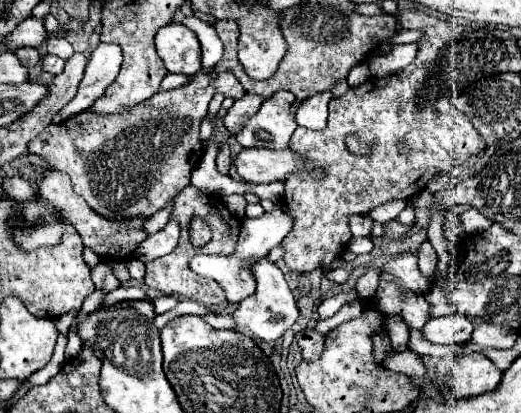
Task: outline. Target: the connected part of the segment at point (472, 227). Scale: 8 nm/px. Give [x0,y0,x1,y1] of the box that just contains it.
[458,209,492,233]

